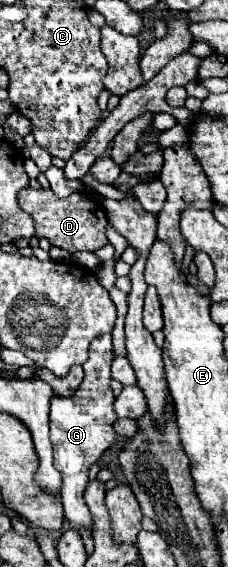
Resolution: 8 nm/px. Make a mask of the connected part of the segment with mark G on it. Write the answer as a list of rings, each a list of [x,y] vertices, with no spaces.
[[[101,333],[91,341],[89,347],[89,359],[85,361],[85,379],[81,387],[71,397],[51,397],[51,443],[53,443],[53,459],[55,467],[61,473],[63,487],[63,507],[65,507],[65,519],[69,521],[69,527],[89,529],[93,527],[93,517],[89,513],[89,507],[85,505],[83,491],[89,483],[89,467],[115,443],[117,433],[113,429],[113,423],[117,421],[117,415],[113,411],[113,391],[111,391],[111,363],[113,363],[113,345],[111,345],[111,333]]]

